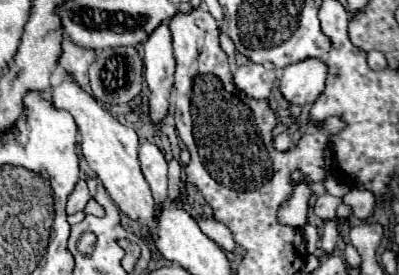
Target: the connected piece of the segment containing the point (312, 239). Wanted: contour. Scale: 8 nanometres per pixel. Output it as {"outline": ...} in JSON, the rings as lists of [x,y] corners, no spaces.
{"outline":[[[305,225],[301,229],[301,233],[303,233],[303,239],[305,239],[307,253],[313,253],[317,249],[317,245],[319,245],[319,233],[317,233],[317,229],[313,225]]]}

